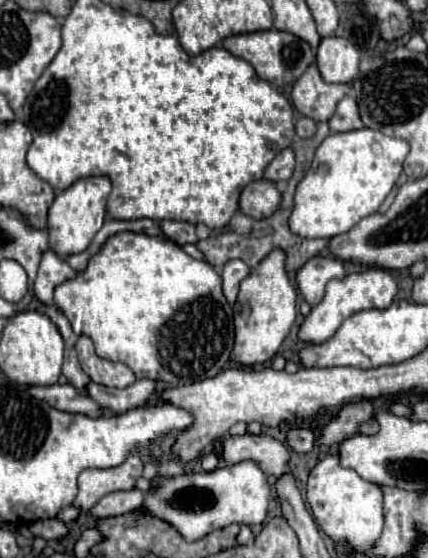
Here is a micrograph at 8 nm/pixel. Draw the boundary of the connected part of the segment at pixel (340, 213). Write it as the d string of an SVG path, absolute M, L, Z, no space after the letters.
M362 127L358 131L328 135L316 149L308 173L296 187L290 229L306 239L330 239L348 233L360 219L378 211L396 185L406 155L406 141L374 129Z

